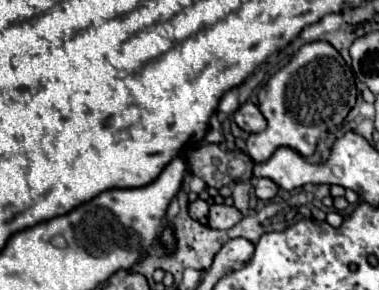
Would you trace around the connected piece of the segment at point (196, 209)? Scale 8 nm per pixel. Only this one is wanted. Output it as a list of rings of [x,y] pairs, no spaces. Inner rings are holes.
[[[197,198],[189,204],[189,215],[193,216],[193,219],[199,220],[199,218],[205,218],[209,214],[209,209],[210,206],[205,200]]]

